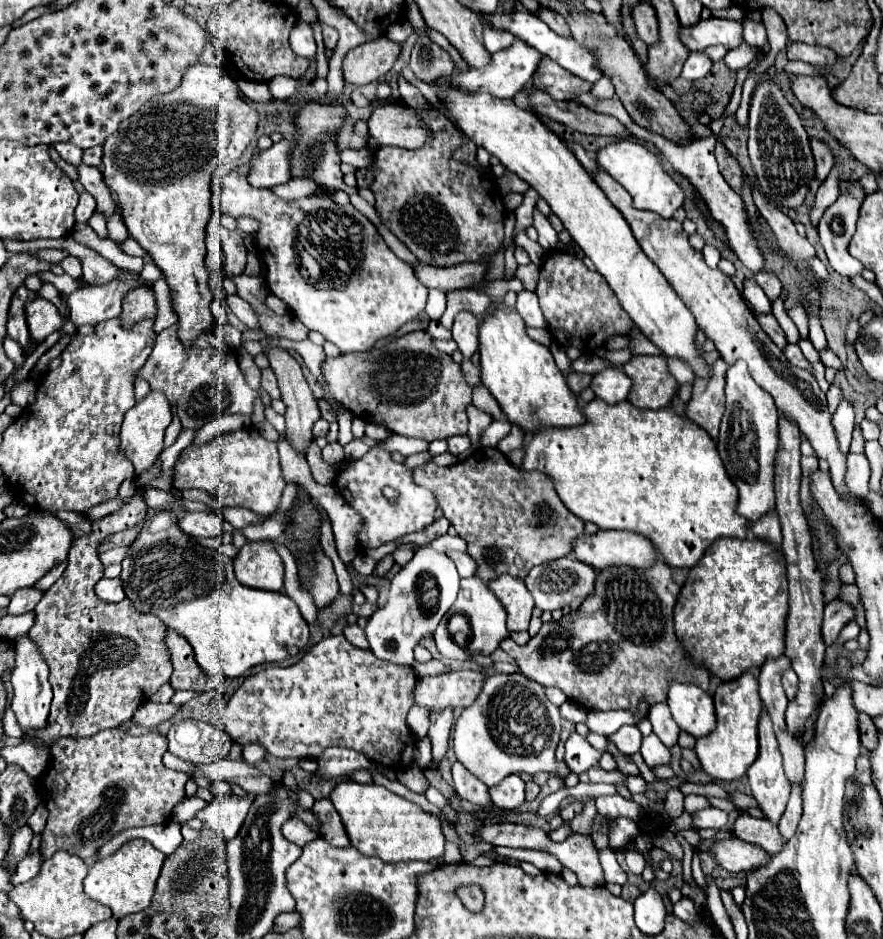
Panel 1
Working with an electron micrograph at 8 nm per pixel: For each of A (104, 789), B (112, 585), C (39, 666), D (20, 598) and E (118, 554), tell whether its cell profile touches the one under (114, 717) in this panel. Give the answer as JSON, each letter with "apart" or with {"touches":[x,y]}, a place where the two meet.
{"A":{"touches":[86,736]},"B":{"touches":[103,599]},"C":{"touches":[51,690]},"D":{"touches":[38,602]},"E":{"touches":[100,560]}}

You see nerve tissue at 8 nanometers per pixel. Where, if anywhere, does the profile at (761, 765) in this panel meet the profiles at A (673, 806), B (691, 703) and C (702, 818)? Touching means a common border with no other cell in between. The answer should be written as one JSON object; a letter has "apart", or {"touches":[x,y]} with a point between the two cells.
{"A":"apart","B":"apart","C":"apart"}

